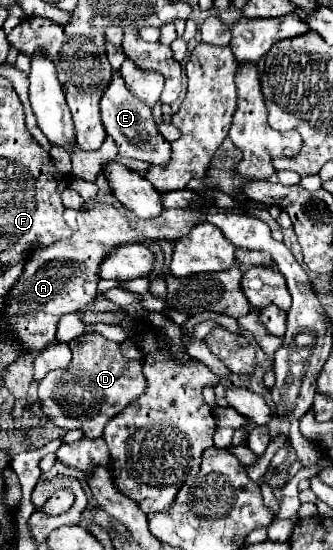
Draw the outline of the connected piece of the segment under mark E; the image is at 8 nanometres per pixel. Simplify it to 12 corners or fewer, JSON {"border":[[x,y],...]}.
{"border":[[113,70],[101,120],[119,156],[167,164],[151,108]]}

